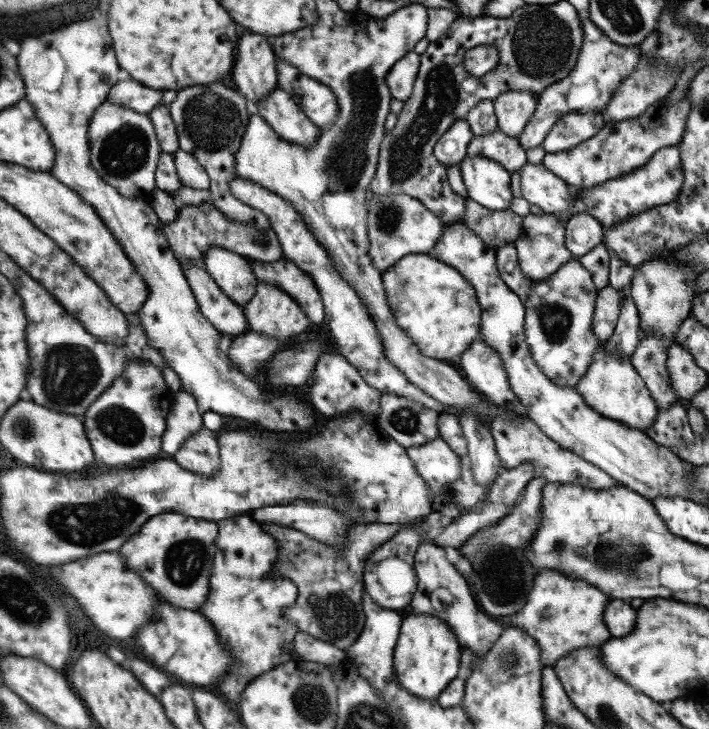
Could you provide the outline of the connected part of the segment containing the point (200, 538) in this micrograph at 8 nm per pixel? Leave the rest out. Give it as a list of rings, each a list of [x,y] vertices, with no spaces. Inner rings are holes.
[[[175,513],[159,514],[146,522],[145,528],[141,526],[139,532],[119,548],[119,554],[125,558],[127,566],[133,568],[133,572],[137,572],[153,590],[157,590],[163,600],[177,608],[181,606],[195,611],[207,596],[217,525],[214,521]],[[143,564],[147,564],[147,570],[143,570]]]

